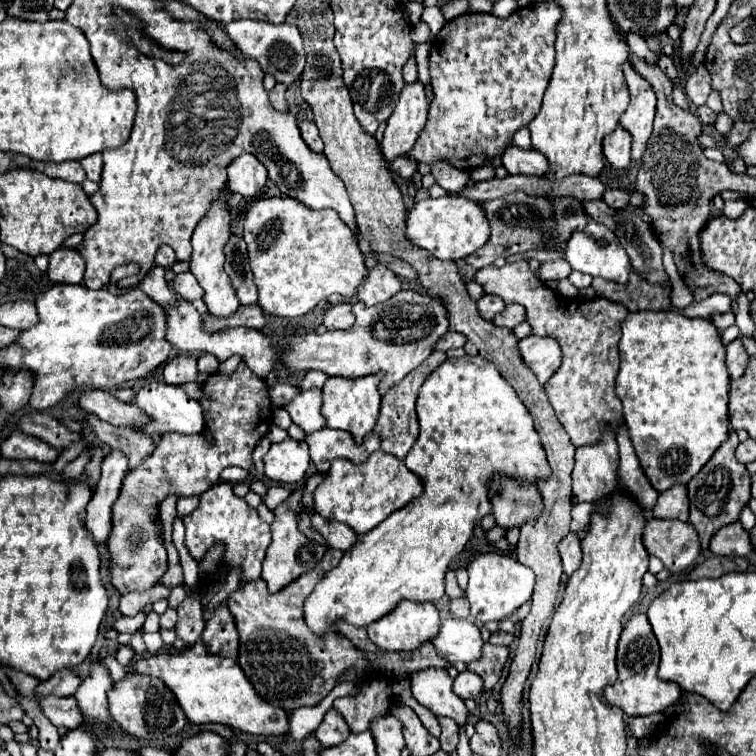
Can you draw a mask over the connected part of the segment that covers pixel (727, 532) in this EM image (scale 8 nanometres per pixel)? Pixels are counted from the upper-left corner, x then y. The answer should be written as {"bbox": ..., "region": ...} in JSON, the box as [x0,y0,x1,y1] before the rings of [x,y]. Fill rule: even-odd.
{"bbox":[710,521,752,555],"region":[[[734,521],[732,525],[724,525],[724,529],[712,535],[710,551],[714,555],[748,555],[752,551],[750,535],[740,521]]]}

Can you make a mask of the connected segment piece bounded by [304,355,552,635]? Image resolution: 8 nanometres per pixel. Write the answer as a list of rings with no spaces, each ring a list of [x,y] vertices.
[[[464,355],[464,357],[454,357],[454,359],[446,359],[438,369],[434,369],[430,373],[430,377],[424,381],[424,385],[420,387],[420,395],[418,395],[418,401],[416,401],[416,413],[418,413],[418,421],[420,421],[420,435],[414,443],[414,447],[408,451],[404,463],[408,465],[408,469],[412,473],[416,473],[422,483],[424,483],[424,493],[420,497],[416,497],[412,503],[408,503],[404,509],[398,509],[396,513],[392,513],[388,519],[384,519],[376,529],[372,529],[370,533],[364,533],[358,537],[356,545],[352,549],[348,549],[344,553],[344,557],[340,559],[340,563],[328,571],[324,575],[324,579],[316,585],[316,589],[312,591],[312,595],[308,597],[308,601],[304,603],[304,617],[306,617],[306,623],[308,627],[316,633],[316,635],[324,635],[332,625],[336,625],[338,619],[344,619],[356,627],[366,627],[368,623],[372,621],[378,621],[380,617],[384,617],[386,613],[390,613],[398,601],[402,599],[410,599],[410,601],[438,601],[442,595],[444,595],[444,575],[446,575],[446,569],[450,567],[450,563],[462,553],[462,549],[466,547],[466,543],[470,541],[472,533],[474,533],[474,527],[486,517],[492,513],[492,505],[490,505],[490,497],[488,497],[488,485],[490,485],[490,479],[500,473],[504,477],[512,477],[516,479],[520,485],[538,485],[538,481],[542,481],[544,477],[548,477],[548,473],[552,473],[550,465],[548,465],[548,459],[546,459],[546,453],[544,453],[544,447],[540,445],[540,435],[536,433],[534,429],[534,421],[528,413],[528,409],[524,407],[524,403],[520,401],[520,397],[516,397],[516,391],[512,389],[512,385],[508,385],[508,381],[504,381],[504,377],[494,369],[494,365],[490,361],[486,361],[484,357],[470,357],[470,355]]]

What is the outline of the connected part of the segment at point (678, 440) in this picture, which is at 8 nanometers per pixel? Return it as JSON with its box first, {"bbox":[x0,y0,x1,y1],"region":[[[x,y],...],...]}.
{"bbox":[616,311,730,491],"region":[[[634,311],[622,321],[616,395],[622,401],[624,421],[630,429],[640,465],[658,491],[690,481],[728,439],[728,387],[730,373],[726,371],[726,347],[720,331],[710,319],[690,319],[676,311]]]}

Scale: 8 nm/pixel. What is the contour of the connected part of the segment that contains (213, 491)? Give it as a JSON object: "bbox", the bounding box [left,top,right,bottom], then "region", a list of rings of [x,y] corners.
{"bbox":[184,481,270,581],"region":[[[220,481],[212,485],[208,491],[204,491],[200,495],[198,507],[184,517],[184,525],[186,525],[186,547],[196,561],[200,561],[214,543],[222,541],[226,543],[222,563],[228,569],[240,565],[242,567],[240,581],[252,581],[260,577],[266,547],[270,545],[270,525],[258,517],[254,507],[250,507],[242,497],[234,495],[232,483]]]}

